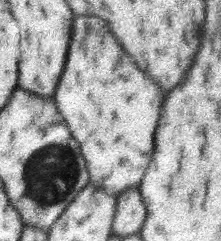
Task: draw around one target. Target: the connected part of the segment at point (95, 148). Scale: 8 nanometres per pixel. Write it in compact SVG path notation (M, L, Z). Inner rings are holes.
M75 16L71 41L64 71L54 91L58 112L64 117L71 135L79 144L87 164L89 182L96 187L118 195L128 187L138 187L152 160L154 135L160 118L162 92L156 80L138 70L138 66L124 51L118 39L110 34L108 22L98 16Z

